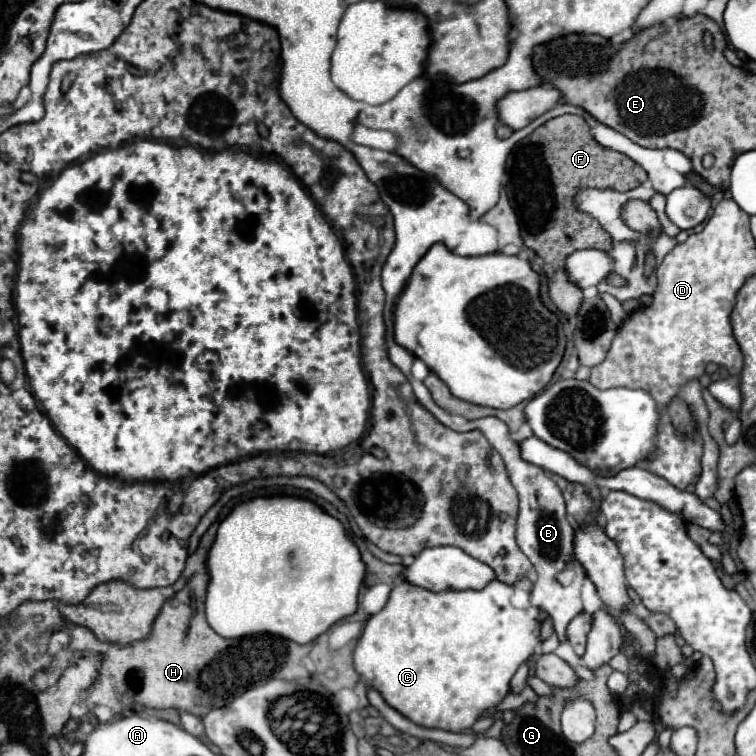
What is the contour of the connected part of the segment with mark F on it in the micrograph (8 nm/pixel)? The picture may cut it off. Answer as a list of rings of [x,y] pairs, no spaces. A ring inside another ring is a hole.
[[[563,114],[551,118],[539,126],[531,136],[523,138],[511,152],[507,160],[509,184],[507,196],[517,212],[523,240],[541,258],[545,258],[545,272],[549,274],[549,294],[565,316],[573,316],[581,302],[583,290],[575,286],[565,272],[565,258],[579,248],[603,248],[613,246],[613,238],[605,232],[595,218],[583,214],[575,208],[575,194],[579,188],[611,188],[611,190],[631,190],[647,180],[647,174],[625,154],[607,150],[591,138],[591,130],[581,116]]]

